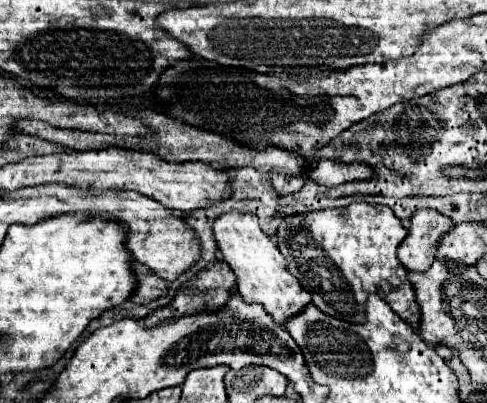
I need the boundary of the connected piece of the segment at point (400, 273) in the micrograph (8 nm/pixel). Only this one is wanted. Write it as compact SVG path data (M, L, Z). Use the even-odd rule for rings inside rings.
M369 203L287 215L281 219L275 233L289 273L297 277L323 313L349 323L363 323L367 297L379 293L401 319L417 329L419 305L415 301L415 291L407 269L397 261L397 247L405 235L407 229L389 207Z

